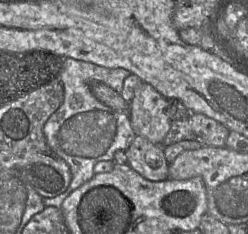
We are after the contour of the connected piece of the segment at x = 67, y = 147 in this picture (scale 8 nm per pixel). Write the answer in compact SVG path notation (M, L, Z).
M66 58L59 79L64 88L61 106L49 117L43 133L50 149L70 167L71 182L64 191L67 197L95 175L94 166L100 161L114 160L116 151L126 151L136 135L128 112L118 112L97 100L90 90L93 81L102 82L119 94L124 79L131 73L123 68L105 68L91 62Z

